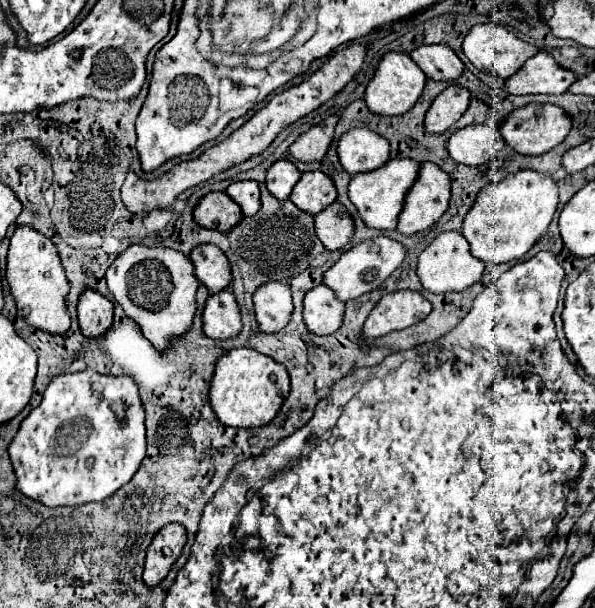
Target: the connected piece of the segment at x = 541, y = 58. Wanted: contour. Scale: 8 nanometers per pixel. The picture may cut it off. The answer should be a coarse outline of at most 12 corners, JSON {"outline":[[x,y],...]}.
{"outline":[[537,52],[505,80],[511,94],[563,94],[577,76]]}

